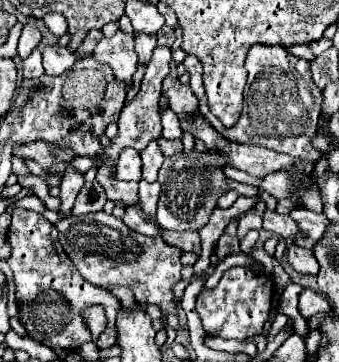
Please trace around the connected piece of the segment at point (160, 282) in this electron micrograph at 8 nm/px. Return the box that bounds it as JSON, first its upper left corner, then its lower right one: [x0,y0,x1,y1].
[55,211,181,317]

